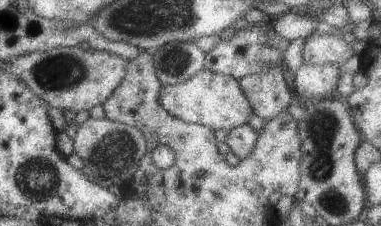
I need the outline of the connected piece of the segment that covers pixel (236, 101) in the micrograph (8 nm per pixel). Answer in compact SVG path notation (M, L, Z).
M202 70L191 79L175 85L164 85L160 91L160 103L169 115L184 122L204 125L209 129L224 129L230 132L240 125L249 123L254 116L254 105L250 105L248 97L242 91L240 83L234 77Z

